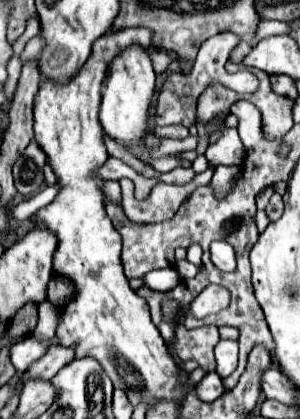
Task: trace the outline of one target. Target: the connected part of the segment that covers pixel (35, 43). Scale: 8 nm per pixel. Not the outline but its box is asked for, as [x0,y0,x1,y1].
[20,34,45,65]

